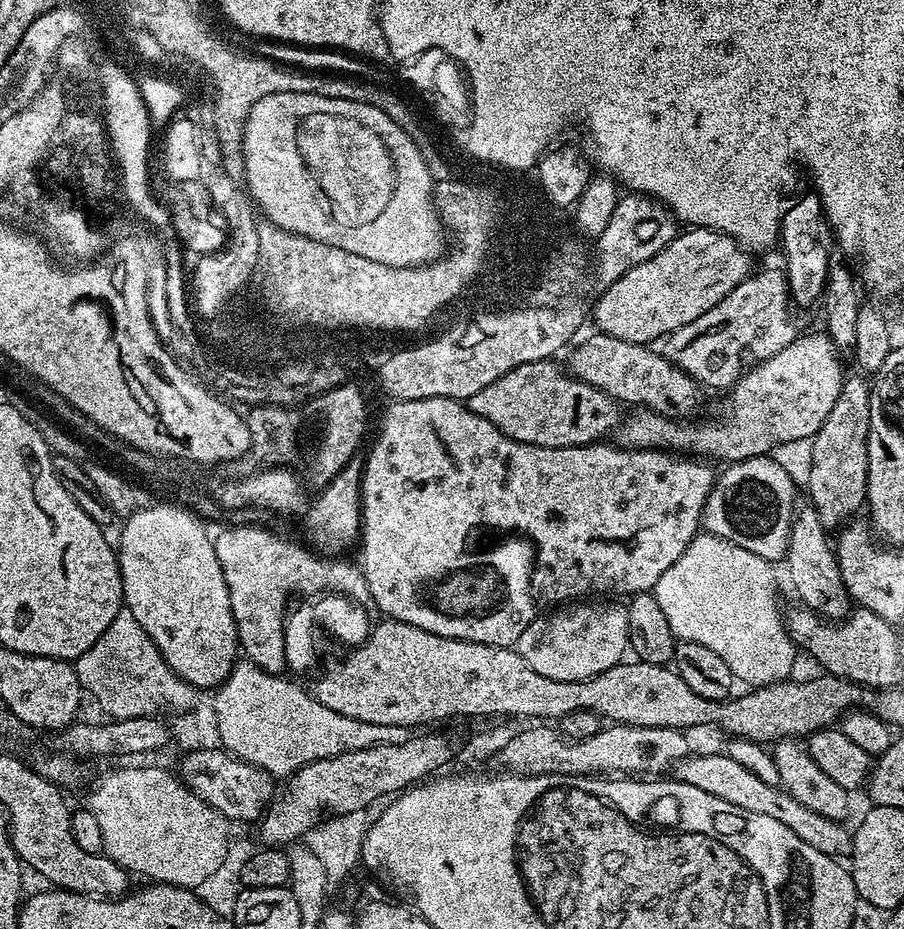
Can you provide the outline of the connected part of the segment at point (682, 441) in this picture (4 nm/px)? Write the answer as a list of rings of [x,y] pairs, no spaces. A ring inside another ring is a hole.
[[[820,332],[797,335],[796,340],[790,342],[790,346],[782,346],[778,354],[766,358],[761,364],[751,365],[732,385],[732,401],[717,414],[716,420],[684,424],[688,422],[641,408],[633,411],[633,416],[623,417],[614,432],[615,443],[622,448],[691,450],[700,456],[708,454],[723,462],[735,462],[765,455],[780,443],[812,439],[822,422],[826,422],[826,414],[834,410],[834,402],[838,402],[838,394],[846,379],[846,371],[840,365],[841,353],[831,337]]]

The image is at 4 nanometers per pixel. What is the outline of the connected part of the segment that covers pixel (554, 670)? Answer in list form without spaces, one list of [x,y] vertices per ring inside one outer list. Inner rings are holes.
[[[594,601],[566,604],[537,616],[519,636],[516,651],[538,674],[559,681],[585,680],[621,663],[629,651],[627,607]]]

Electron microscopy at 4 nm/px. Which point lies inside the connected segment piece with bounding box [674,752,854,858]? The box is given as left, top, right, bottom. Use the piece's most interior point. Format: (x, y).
(719, 775)

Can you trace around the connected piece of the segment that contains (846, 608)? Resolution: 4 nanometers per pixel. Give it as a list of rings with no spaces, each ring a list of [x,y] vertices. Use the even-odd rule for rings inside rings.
[[[804,502],[797,507],[790,526],[788,543],[788,576],[792,579],[792,588],[801,605],[809,608],[826,620],[842,620],[853,611],[854,601],[848,594],[846,582],[842,582],[842,570],[829,531],[824,527],[822,518],[818,518],[816,509],[811,503]],[[829,536],[829,540],[828,540]]]

